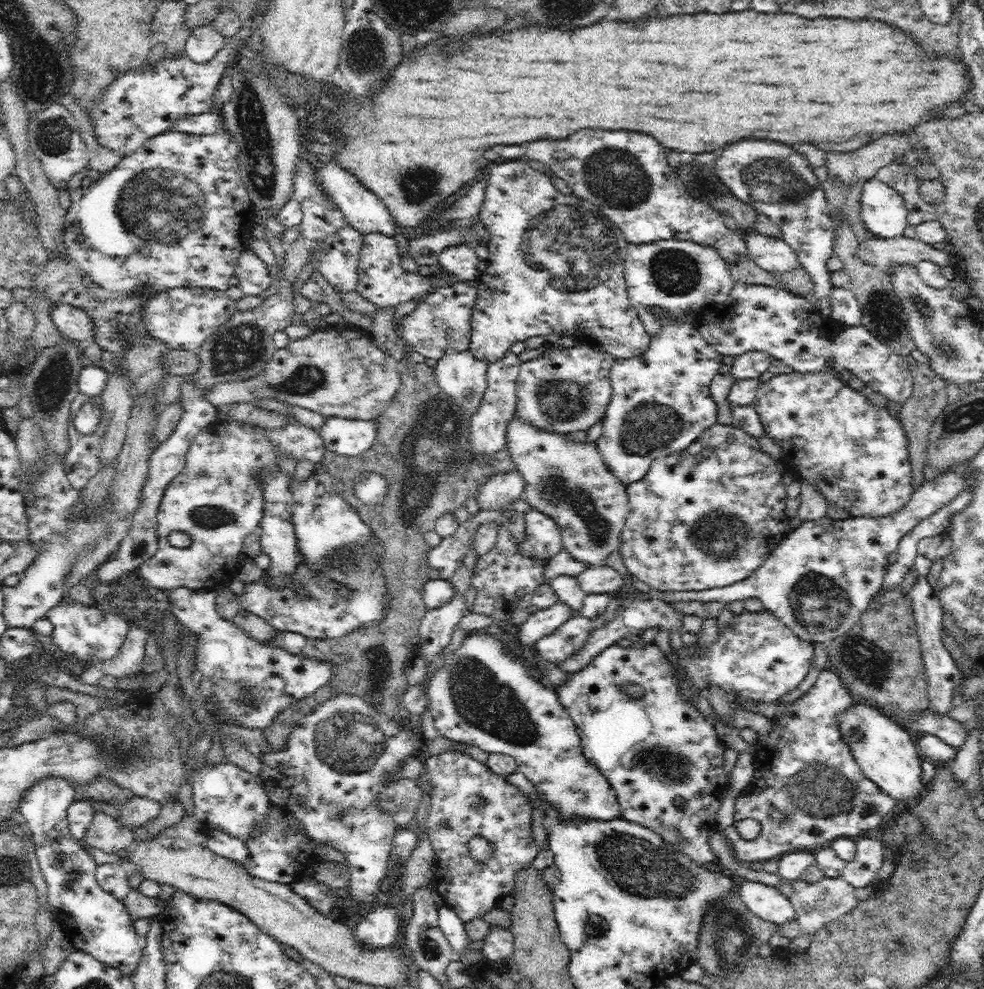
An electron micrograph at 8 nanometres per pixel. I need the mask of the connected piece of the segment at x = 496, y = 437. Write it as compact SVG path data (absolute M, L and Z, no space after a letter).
M508 350L500 360L487 364L487 386L476 414L471 415L470 444L477 456L493 458L506 447L506 428L514 418L517 405L516 384L519 376L521 361L518 355Z

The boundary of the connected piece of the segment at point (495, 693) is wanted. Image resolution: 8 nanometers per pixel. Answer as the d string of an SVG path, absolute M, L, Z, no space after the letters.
M468 633L462 645L442 658L442 667L426 682L428 710L442 737L452 742L473 745L488 753L505 753L516 762L516 770L532 783L540 797L558 809L564 819L582 817L609 821L621 817L616 790L583 754L575 723L559 701L551 685L534 675L522 658L512 654L492 634Z

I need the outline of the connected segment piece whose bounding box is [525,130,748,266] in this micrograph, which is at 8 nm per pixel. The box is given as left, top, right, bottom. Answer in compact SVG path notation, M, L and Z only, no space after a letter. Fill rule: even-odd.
M582 130L572 134L566 144L564 140L558 140L556 146L548 140L530 142L525 157L545 164L565 180L574 196L598 206L603 215L619 226L630 245L669 239L696 242L712 246L729 266L748 257L747 232L729 230L721 213L688 190L684 180L672 172L676 169L668 166L664 150L650 134L632 132L630 144L620 144L622 138L620 132ZM630 156L638 160L632 162Z

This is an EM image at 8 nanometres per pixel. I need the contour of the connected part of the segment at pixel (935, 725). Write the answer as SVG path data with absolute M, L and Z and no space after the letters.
M924 710L922 714L914 714L914 720L904 725L907 729L919 733L934 734L946 745L958 750L967 740L968 731L950 715L935 714L932 710Z

